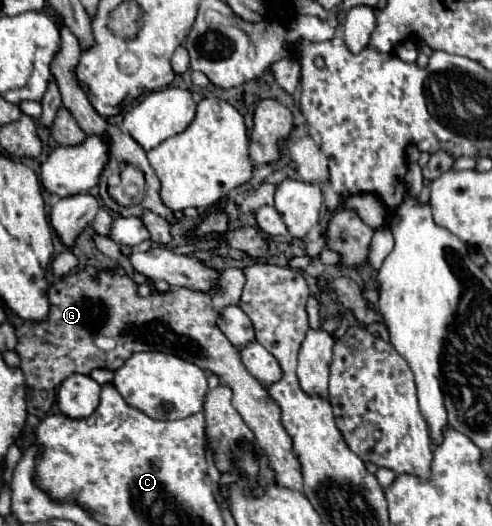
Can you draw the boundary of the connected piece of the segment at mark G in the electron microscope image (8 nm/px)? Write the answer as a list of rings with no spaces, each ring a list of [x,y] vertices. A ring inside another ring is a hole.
[[[87,266],[81,272],[65,274],[49,288],[49,318],[41,324],[25,322],[17,328],[17,348],[21,354],[21,370],[27,384],[27,412],[45,418],[51,408],[51,396],[57,386],[71,374],[87,374],[95,368],[117,370],[135,352],[157,350],[181,356],[203,370],[217,374],[223,384],[233,390],[233,406],[243,422],[255,434],[259,450],[263,450],[269,466],[275,472],[275,482],[291,490],[303,490],[299,478],[299,462],[291,454],[291,438],[279,422],[279,406],[267,398],[267,390],[247,374],[239,350],[215,326],[219,310],[227,304],[237,304],[245,278],[241,268],[223,268],[215,282],[221,292],[197,292],[189,288],[171,286],[167,292],[139,296],[137,284],[129,276],[119,276],[113,270],[99,270]],[[95,336],[109,336],[117,346],[109,352],[99,350],[93,342]]]

